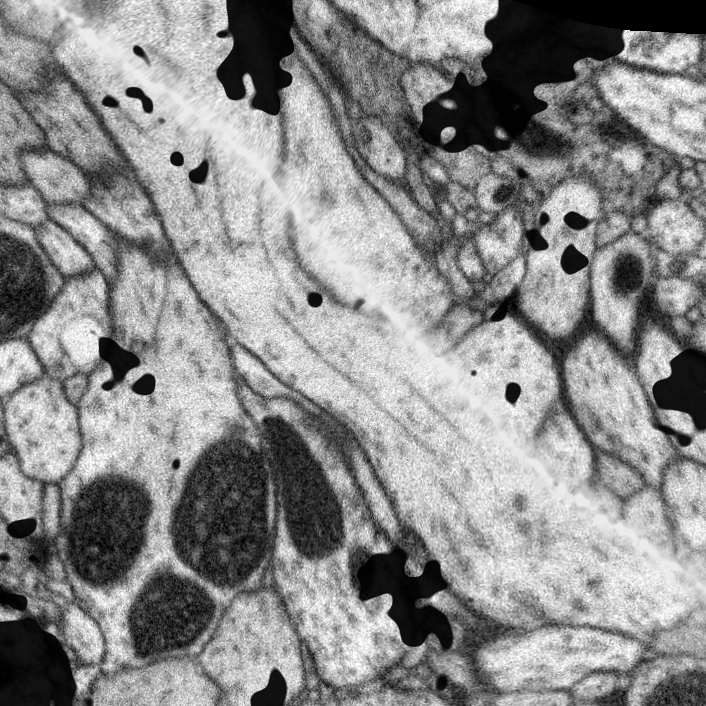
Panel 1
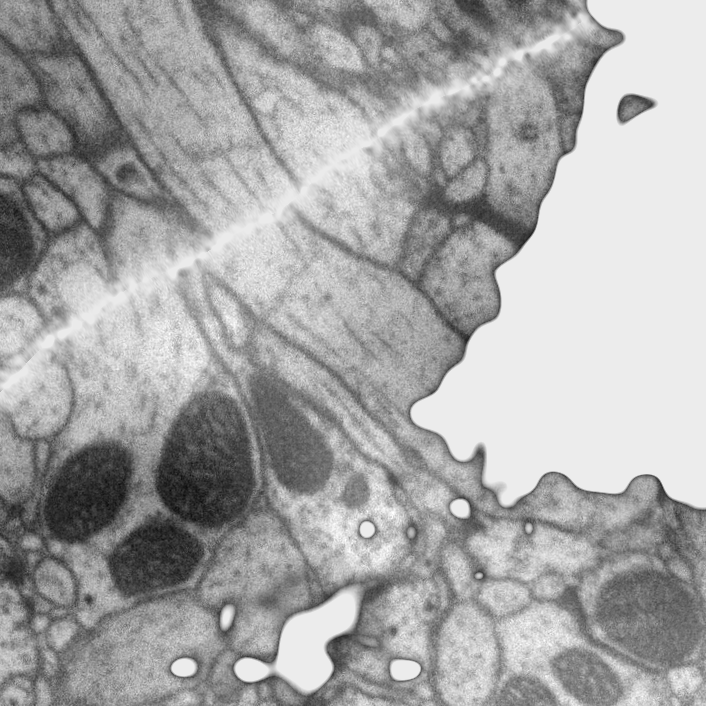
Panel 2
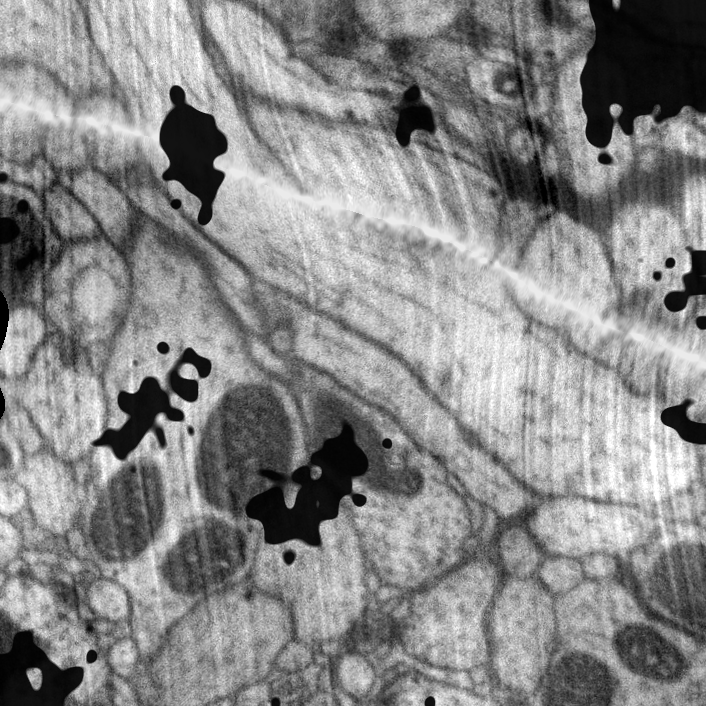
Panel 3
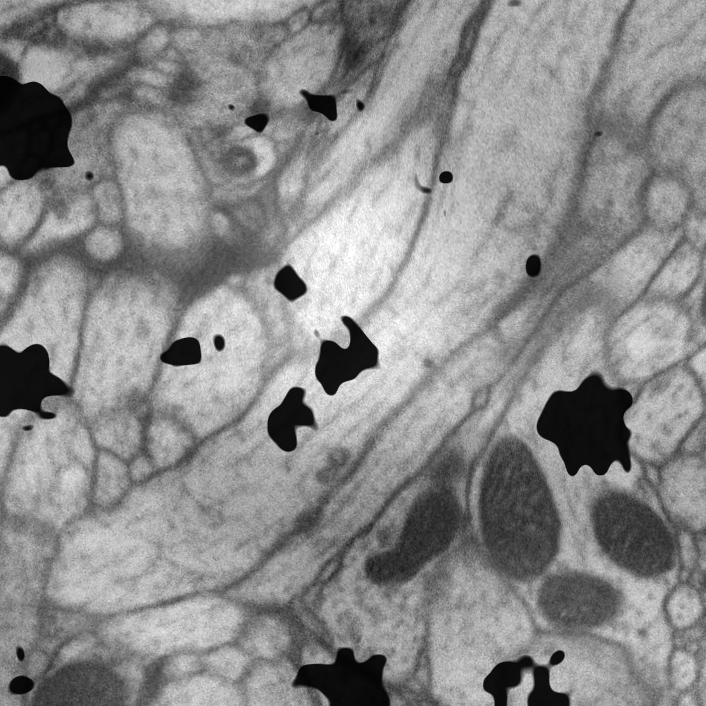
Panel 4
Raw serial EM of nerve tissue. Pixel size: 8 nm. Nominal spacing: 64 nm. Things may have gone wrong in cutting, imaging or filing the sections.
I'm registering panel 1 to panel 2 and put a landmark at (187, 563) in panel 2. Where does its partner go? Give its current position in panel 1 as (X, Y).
(197, 624)

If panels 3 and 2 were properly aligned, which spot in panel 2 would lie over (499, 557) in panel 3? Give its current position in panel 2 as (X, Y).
(446, 576)

